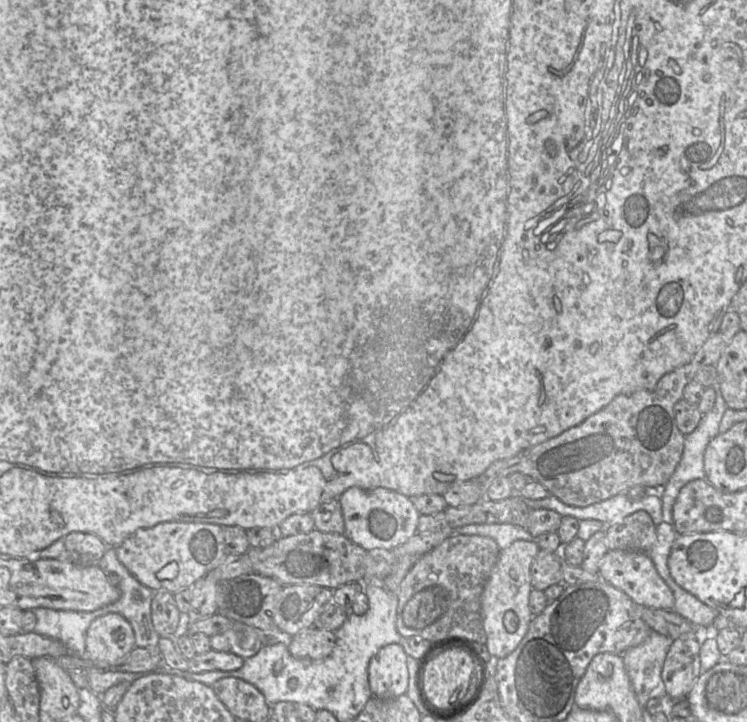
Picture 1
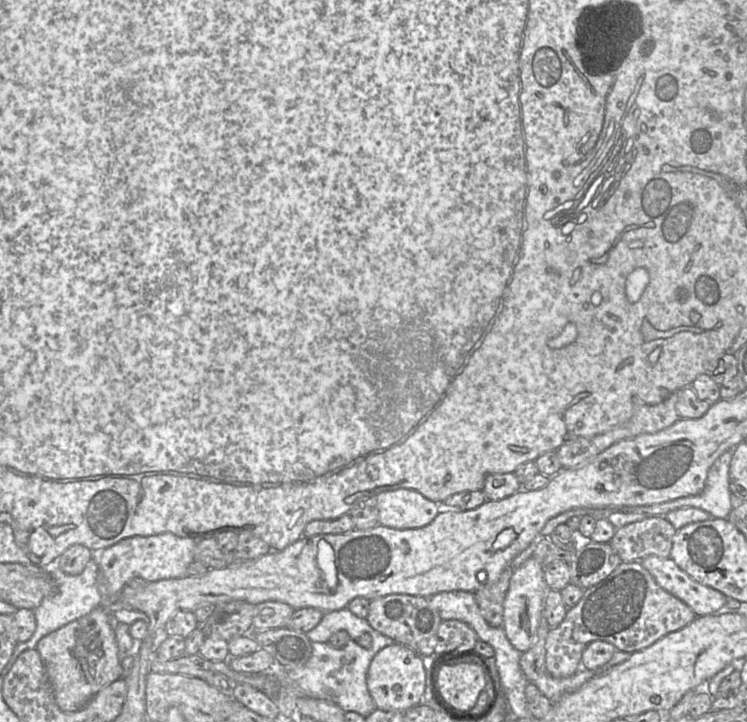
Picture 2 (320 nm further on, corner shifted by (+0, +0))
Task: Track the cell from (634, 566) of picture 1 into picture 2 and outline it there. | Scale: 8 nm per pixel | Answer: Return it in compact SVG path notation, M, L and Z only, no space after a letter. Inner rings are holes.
M651 556L643 559L641 564L660 587L687 604L697 617L716 613L728 600L718 590L695 581L670 557Z

